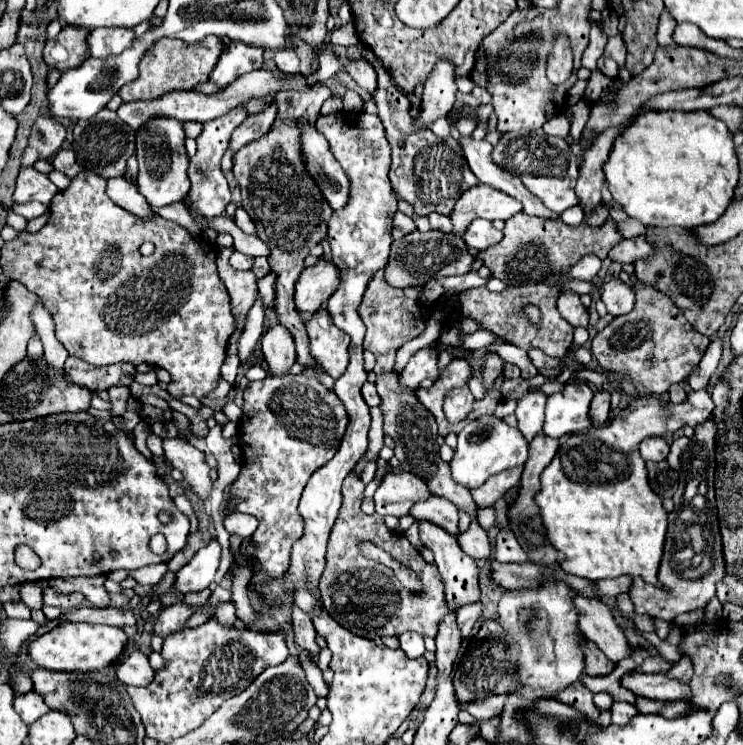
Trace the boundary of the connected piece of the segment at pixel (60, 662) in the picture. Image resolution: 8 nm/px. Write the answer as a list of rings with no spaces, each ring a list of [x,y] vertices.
[[[62,624],[46,634],[34,638],[28,646],[30,658],[40,666],[48,670],[78,670],[78,672],[98,672],[118,660],[126,646],[126,634],[120,628],[114,626],[102,626],[102,624]]]

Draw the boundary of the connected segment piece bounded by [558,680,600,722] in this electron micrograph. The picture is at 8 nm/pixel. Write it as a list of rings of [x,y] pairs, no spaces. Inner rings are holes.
[[[582,680],[572,682],[566,690],[562,690],[562,694],[558,692],[558,700],[560,700],[560,702],[576,706],[586,718],[590,718],[590,720],[596,722],[598,716],[600,716],[600,708],[594,704],[592,696],[594,696],[594,694],[584,686]]]

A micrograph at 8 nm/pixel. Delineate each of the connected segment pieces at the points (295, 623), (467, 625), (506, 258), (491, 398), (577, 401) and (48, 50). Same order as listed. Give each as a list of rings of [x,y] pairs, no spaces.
[[[290,604],[290,616],[292,616],[292,630],[294,630],[294,636],[296,636],[296,644],[300,648],[312,652],[312,656],[316,656],[320,652],[320,648],[314,642],[316,630],[312,626],[310,614],[302,612],[296,604]]]
[[[472,604],[472,606],[466,606],[466,608],[460,608],[456,610],[456,624],[462,632],[462,636],[466,638],[470,634],[470,630],[474,628],[476,620],[480,618],[480,612],[482,612],[482,604]]]
[[[518,212],[508,218],[504,238],[496,246],[482,250],[476,258],[480,258],[484,266],[490,268],[494,278],[504,280],[504,284],[530,286],[544,282],[552,274],[568,272],[586,254],[596,254],[604,260],[608,256],[608,250],[620,240],[620,236],[612,230],[616,230],[614,218],[608,218],[602,226],[588,226],[584,223],[581,226],[568,226],[562,220],[532,218],[524,212]]]
[[[500,374],[498,378],[496,378],[496,382],[494,382],[494,386],[492,386],[492,390],[488,390],[488,394],[474,402],[474,406],[472,409],[472,414],[469,414],[468,420],[472,421],[474,418],[478,418],[478,416],[484,416],[484,414],[492,414],[494,410],[496,410],[496,404],[500,402],[500,388],[502,388],[502,384],[504,384],[504,374]]]
[[[568,382],[564,392],[548,396],[544,434],[550,438],[562,438],[582,432],[590,426],[588,404],[592,400],[592,388],[584,382]]]
[[[64,26],[62,32],[54,40],[46,40],[44,46],[44,62],[48,68],[66,72],[88,58],[88,46],[84,46],[84,38],[88,30],[76,30],[76,26]]]

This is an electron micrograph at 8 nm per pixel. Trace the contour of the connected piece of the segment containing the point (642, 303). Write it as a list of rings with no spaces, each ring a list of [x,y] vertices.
[[[638,282],[632,312],[614,318],[612,324],[594,336],[592,354],[604,370],[628,376],[634,384],[644,386],[652,394],[666,394],[672,384],[680,384],[690,376],[708,344],[710,338],[694,330],[670,298]]]

